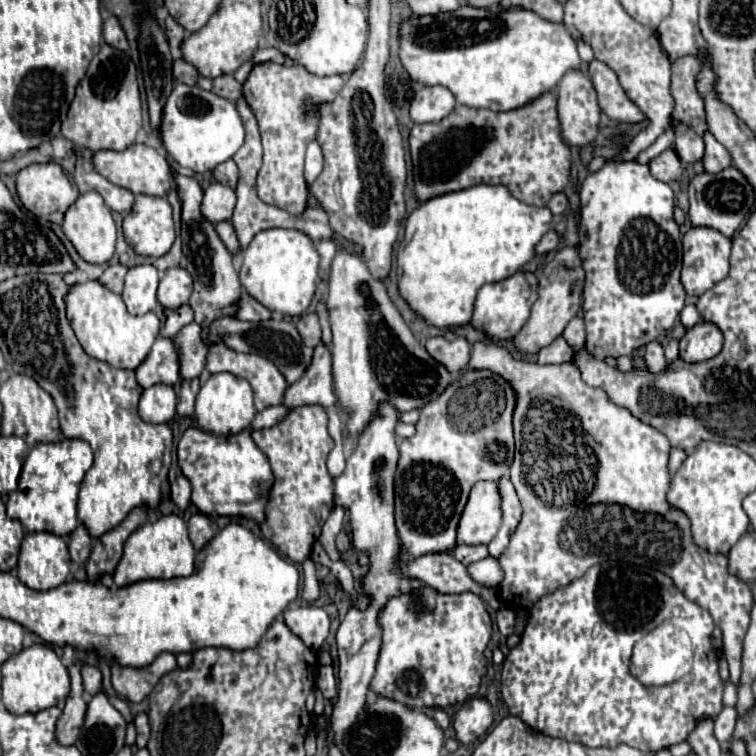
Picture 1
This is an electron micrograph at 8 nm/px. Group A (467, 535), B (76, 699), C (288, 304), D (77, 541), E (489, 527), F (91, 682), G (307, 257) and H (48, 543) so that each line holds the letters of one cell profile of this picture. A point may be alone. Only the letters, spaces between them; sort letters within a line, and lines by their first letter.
A E
B
C G
D
F
H

